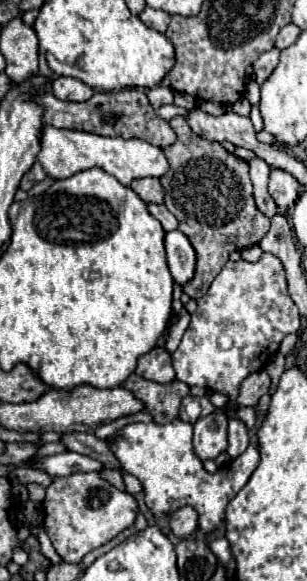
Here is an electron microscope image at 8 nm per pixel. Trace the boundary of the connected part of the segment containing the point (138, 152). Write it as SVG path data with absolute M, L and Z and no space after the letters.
M45 126L41 134L41 152L37 156L47 176L55 180L69 178L81 170L89 168L103 168L107 174L115 176L123 186L129 186L137 178L161 178L169 170L169 162L165 158L165 152L157 146L151 146L145 140L131 138L107 138L97 136L89 132L77 132L77 130L59 130L53 126Z

